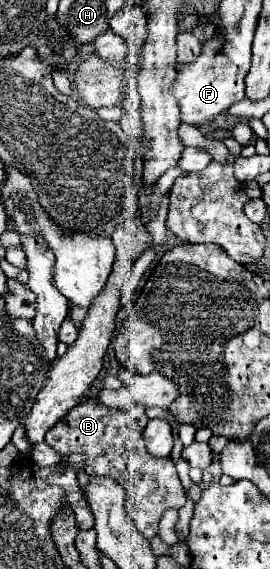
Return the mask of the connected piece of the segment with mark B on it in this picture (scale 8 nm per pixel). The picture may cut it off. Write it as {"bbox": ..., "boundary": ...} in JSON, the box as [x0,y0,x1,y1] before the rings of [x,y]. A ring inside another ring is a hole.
{"bbox":[46,397,186,541],"boundary":[[[86,397],[80,405],[72,407],[72,411],[68,411],[48,433],[46,433],[46,443],[58,451],[60,455],[70,455],[70,453],[86,453],[86,465],[84,471],[90,477],[110,477],[114,481],[118,481],[124,491],[126,491],[126,503],[124,503],[124,511],[126,515],[132,519],[134,527],[150,541],[154,535],[158,535],[158,523],[160,517],[166,509],[180,509],[186,502],[186,491],[178,479],[175,465],[170,458],[158,459],[152,457],[146,447],[144,447],[144,439],[142,439],[142,431],[148,423],[148,417],[144,413],[140,413],[142,409],[130,411],[128,419],[124,419],[124,409],[112,409],[112,407],[104,407],[100,405],[98,399]]]}

